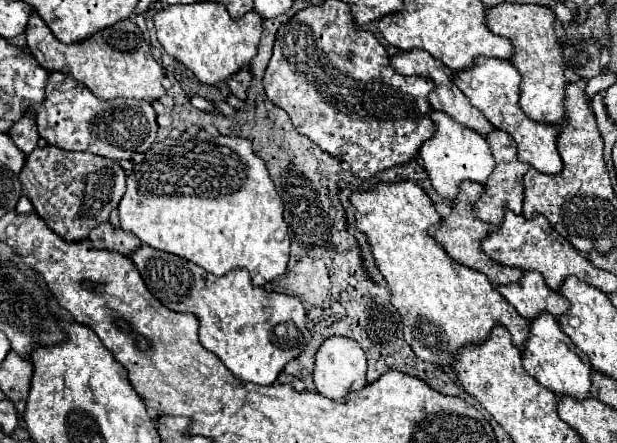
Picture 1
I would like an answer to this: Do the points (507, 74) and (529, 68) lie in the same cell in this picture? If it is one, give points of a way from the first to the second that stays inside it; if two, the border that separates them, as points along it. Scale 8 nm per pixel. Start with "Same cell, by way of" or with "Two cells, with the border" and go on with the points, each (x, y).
Two cells, with the border (509, 60), (514, 65), (514, 68), (518, 69), (521, 76), (519, 105), (525, 111), (526, 116), (530, 120), (534, 120), (534, 122), (559, 125)

